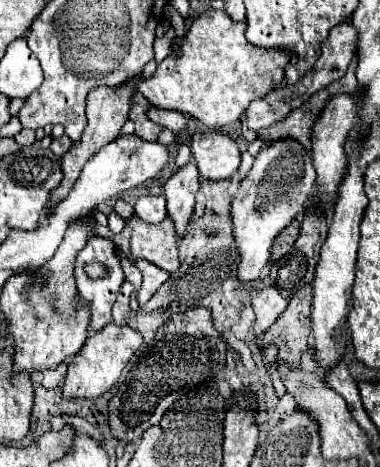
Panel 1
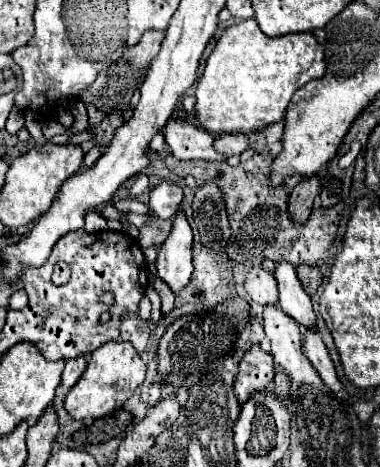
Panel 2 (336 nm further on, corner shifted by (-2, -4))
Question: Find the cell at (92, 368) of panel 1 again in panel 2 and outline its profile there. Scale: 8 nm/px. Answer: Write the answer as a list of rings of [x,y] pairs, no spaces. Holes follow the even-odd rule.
[[[106,342],[98,350],[94,350],[88,358],[88,366],[84,374],[80,376],[80,382],[70,388],[64,400],[66,412],[74,420],[84,420],[84,418],[100,418],[114,408],[122,406],[134,390],[144,382],[146,376],[146,364],[134,350],[130,342]]]

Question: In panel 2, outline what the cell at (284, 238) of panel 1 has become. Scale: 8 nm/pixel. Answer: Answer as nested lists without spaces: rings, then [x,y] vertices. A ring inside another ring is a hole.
[[[304,178],[290,194],[290,206],[288,206],[288,214],[294,222],[304,224],[310,218],[310,210],[314,204],[314,198],[318,194],[318,178]]]

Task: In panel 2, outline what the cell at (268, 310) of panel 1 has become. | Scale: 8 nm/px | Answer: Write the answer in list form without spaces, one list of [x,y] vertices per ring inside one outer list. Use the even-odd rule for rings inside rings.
[[[252,268],[246,276],[244,286],[252,302],[262,304],[262,306],[278,304],[278,286],[272,272],[266,272],[262,268]]]

